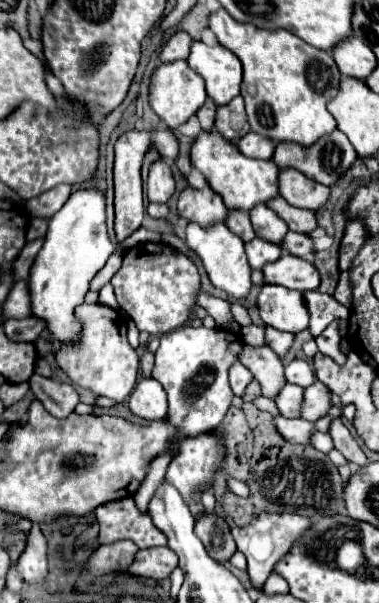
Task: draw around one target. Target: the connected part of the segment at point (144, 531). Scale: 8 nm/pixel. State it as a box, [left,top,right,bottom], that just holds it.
[95,496,167,548]

